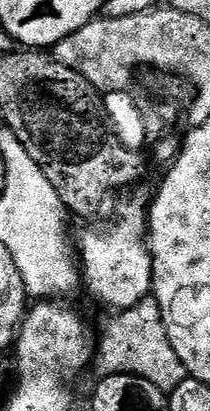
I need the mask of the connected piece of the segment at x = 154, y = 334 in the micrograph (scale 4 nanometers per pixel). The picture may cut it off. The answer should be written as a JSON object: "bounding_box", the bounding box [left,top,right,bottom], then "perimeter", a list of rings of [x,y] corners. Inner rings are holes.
{"bounding_box":[95,298,187,394],"perimeter":[[[146,298],[135,307],[124,309],[114,316],[117,317],[105,328],[101,345],[95,348],[95,364],[105,368],[101,370],[109,374],[132,372],[134,376],[147,378],[147,382],[155,382],[155,386],[166,394],[173,392],[179,382],[187,379],[183,362],[179,362],[179,354],[175,354],[175,346],[171,346],[167,338],[156,300]]]}

